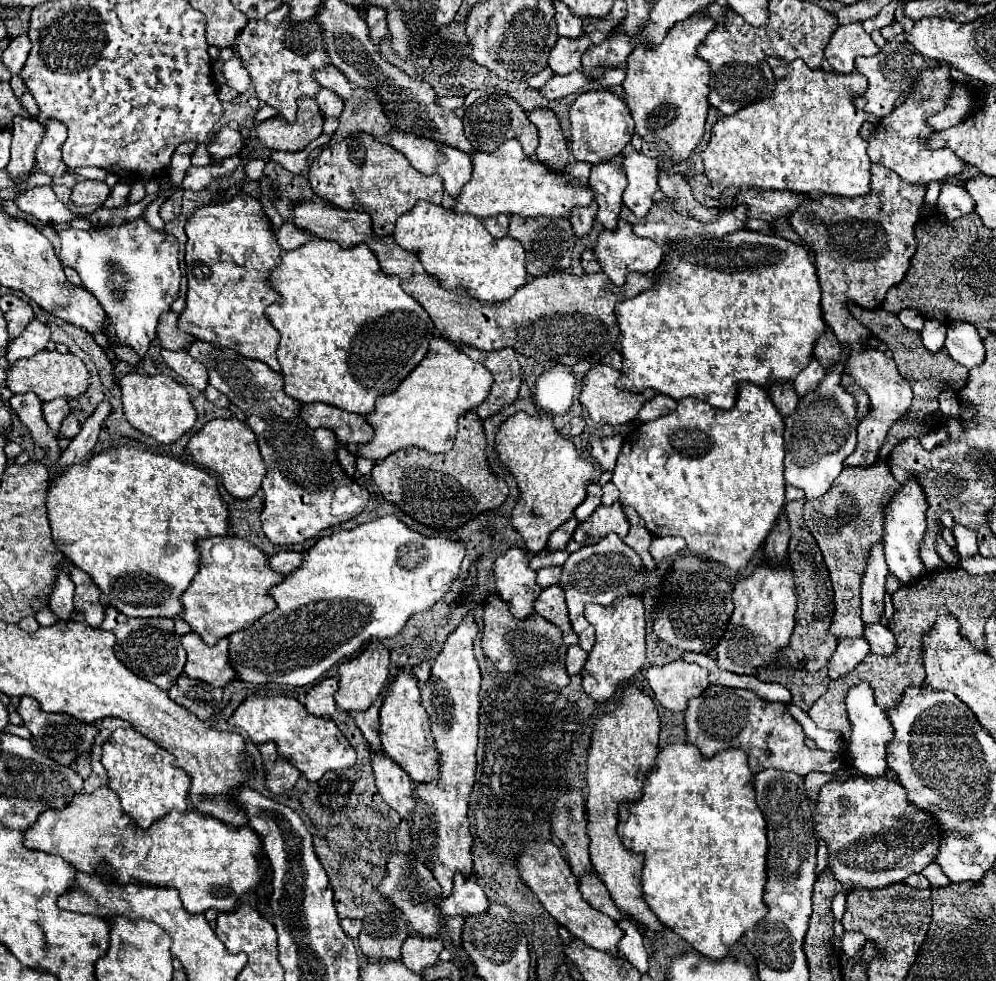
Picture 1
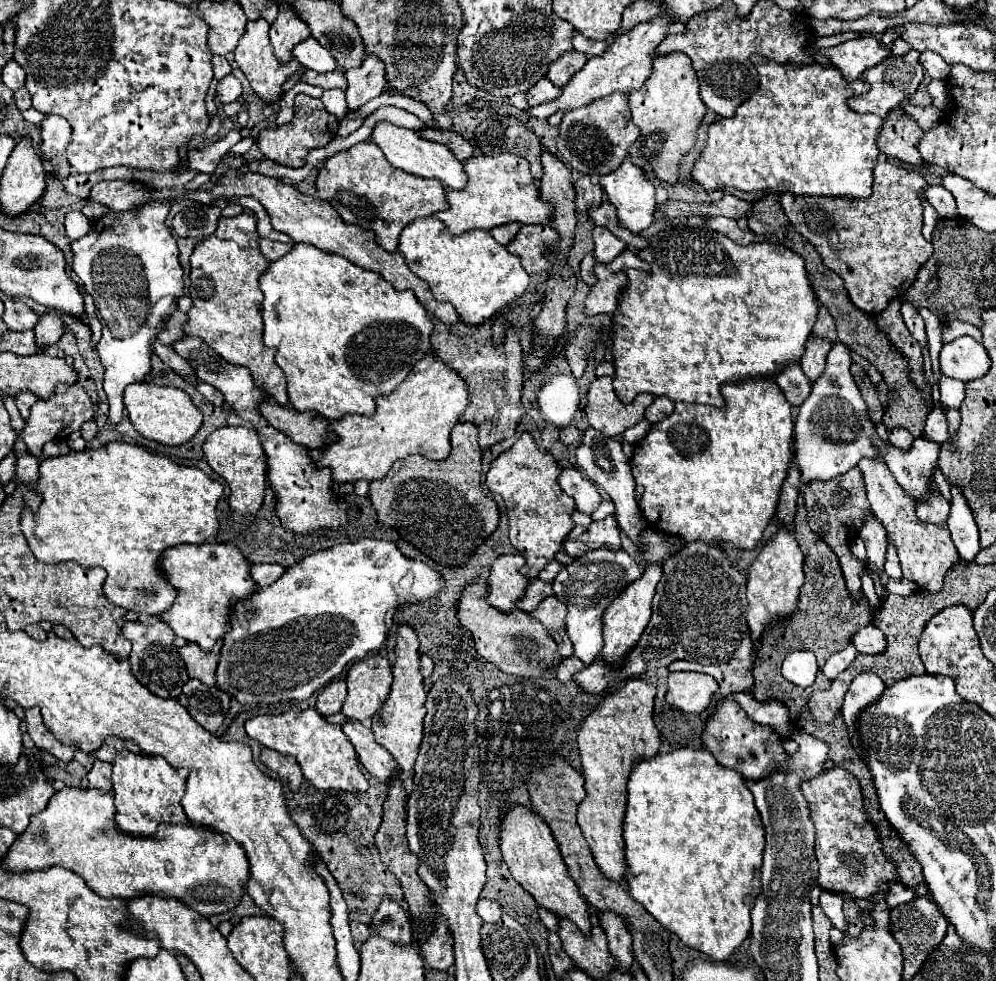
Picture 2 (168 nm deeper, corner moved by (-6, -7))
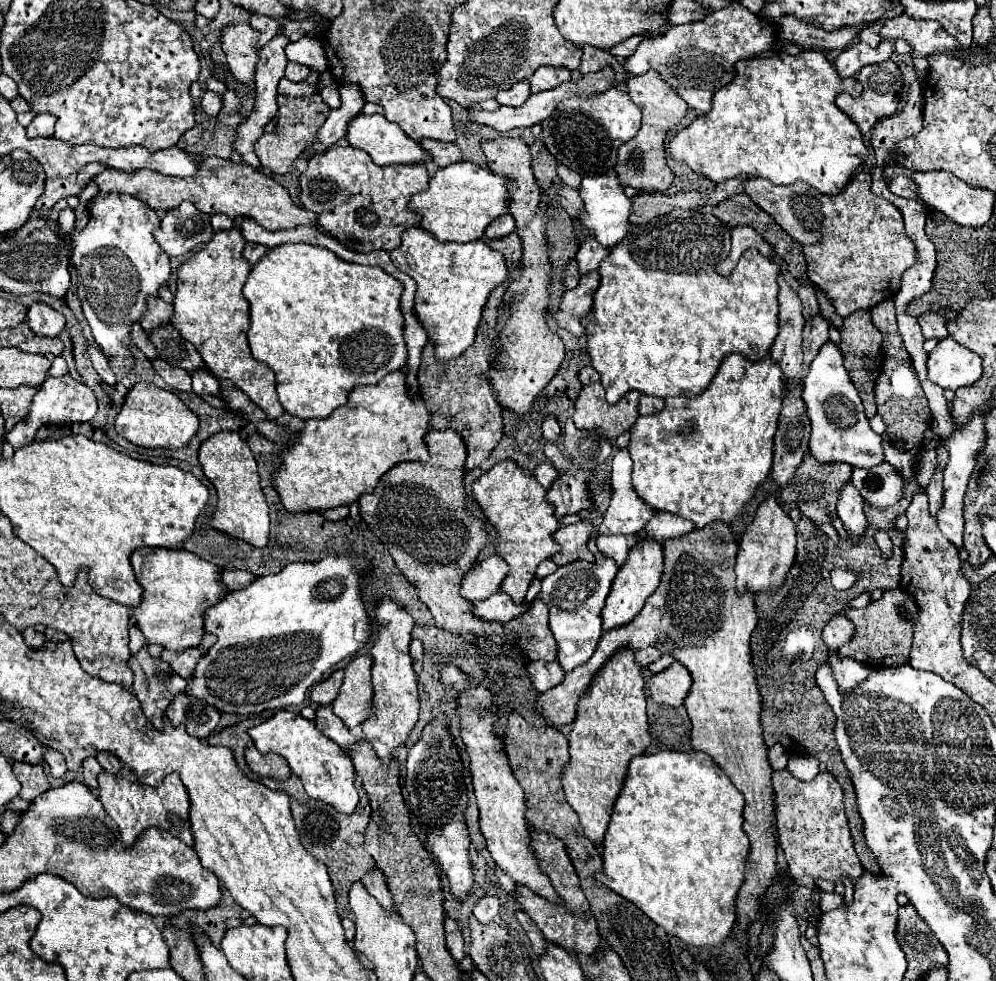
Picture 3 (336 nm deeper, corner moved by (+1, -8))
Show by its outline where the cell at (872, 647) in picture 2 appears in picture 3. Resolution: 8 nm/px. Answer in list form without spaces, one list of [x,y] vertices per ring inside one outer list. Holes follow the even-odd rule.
[[[835,616],[825,628],[823,628],[823,640],[829,648],[839,650],[843,644],[847,644],[853,638],[853,622],[847,616]]]

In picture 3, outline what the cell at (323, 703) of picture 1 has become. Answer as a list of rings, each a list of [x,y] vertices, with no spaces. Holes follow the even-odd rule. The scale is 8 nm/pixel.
[[[337,670],[327,680],[319,682],[311,690],[311,702],[315,706],[329,706],[329,704],[333,704],[335,696],[337,696],[337,692],[341,688],[341,684],[343,684],[343,670]]]

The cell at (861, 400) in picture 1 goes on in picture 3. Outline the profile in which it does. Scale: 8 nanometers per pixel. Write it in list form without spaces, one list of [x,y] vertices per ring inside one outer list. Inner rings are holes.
[[[859,310],[853,312],[845,318],[843,322],[843,332],[841,332],[841,354],[843,354],[843,362],[845,362],[845,370],[851,376],[851,382],[855,384],[863,406],[865,406],[865,416],[873,418],[875,416],[875,398],[873,398],[873,386],[879,374],[879,366],[883,360],[883,350],[881,350],[881,332],[873,326],[871,322],[871,312],[869,310]]]

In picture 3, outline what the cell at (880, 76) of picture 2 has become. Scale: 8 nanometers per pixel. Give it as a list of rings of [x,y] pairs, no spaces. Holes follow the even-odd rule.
[[[885,60],[881,64],[861,68],[861,72],[857,74],[857,80],[863,84],[861,96],[859,98],[849,98],[849,94],[839,94],[837,96],[837,106],[859,124],[863,134],[867,134],[879,118],[891,116],[893,112],[897,112],[897,106],[901,102],[901,92],[903,92],[903,76],[901,76],[899,66],[893,60]]]

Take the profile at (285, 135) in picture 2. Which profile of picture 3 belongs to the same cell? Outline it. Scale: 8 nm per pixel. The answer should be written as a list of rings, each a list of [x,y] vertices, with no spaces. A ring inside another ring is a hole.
[[[311,94],[311,96],[303,96],[303,98],[301,96],[299,98],[277,96],[277,104],[279,104],[279,112],[277,112],[275,130],[269,134],[263,134],[255,142],[255,154],[263,168],[269,168],[275,174],[285,174],[285,172],[293,170],[295,158],[299,154],[303,154],[305,148],[309,148],[309,144],[313,144],[313,140],[317,138],[319,128],[325,124],[325,120],[329,116],[329,108],[321,100],[319,94]]]

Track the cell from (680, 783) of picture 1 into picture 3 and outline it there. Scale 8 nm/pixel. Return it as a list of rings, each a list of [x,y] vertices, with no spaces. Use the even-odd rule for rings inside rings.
[[[661,750],[657,754],[641,754],[629,762],[627,778],[623,784],[623,790],[613,806],[611,812],[611,822],[605,834],[605,844],[603,844],[603,872],[597,874],[599,882],[603,882],[607,888],[617,892],[619,896],[627,898],[633,902],[643,914],[647,914],[657,926],[661,926],[669,936],[681,938],[689,946],[723,946],[725,940],[729,938],[735,920],[737,920],[737,910],[735,910],[735,900],[739,894],[739,888],[743,884],[745,876],[745,864],[747,864],[747,854],[749,854],[749,838],[743,830],[743,796],[737,792],[737,788],[731,784],[731,780],[725,776],[725,772],[707,756],[705,752],[677,752],[677,750]]]

